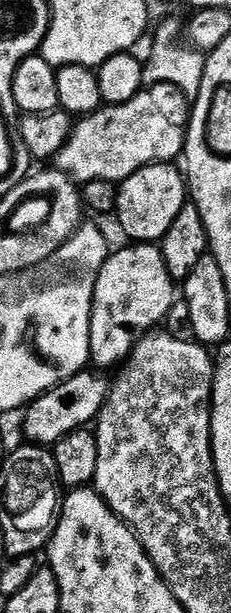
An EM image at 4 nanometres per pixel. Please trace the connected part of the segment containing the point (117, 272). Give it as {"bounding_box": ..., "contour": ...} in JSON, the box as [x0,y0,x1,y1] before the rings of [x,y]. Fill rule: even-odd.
{"bounding_box":[90,241,176,369],"contour":[[[148,241],[130,246],[118,252],[115,250],[96,275],[90,357],[98,369],[117,368],[125,362],[142,336],[161,326],[174,307],[176,283],[161,248]]]}

